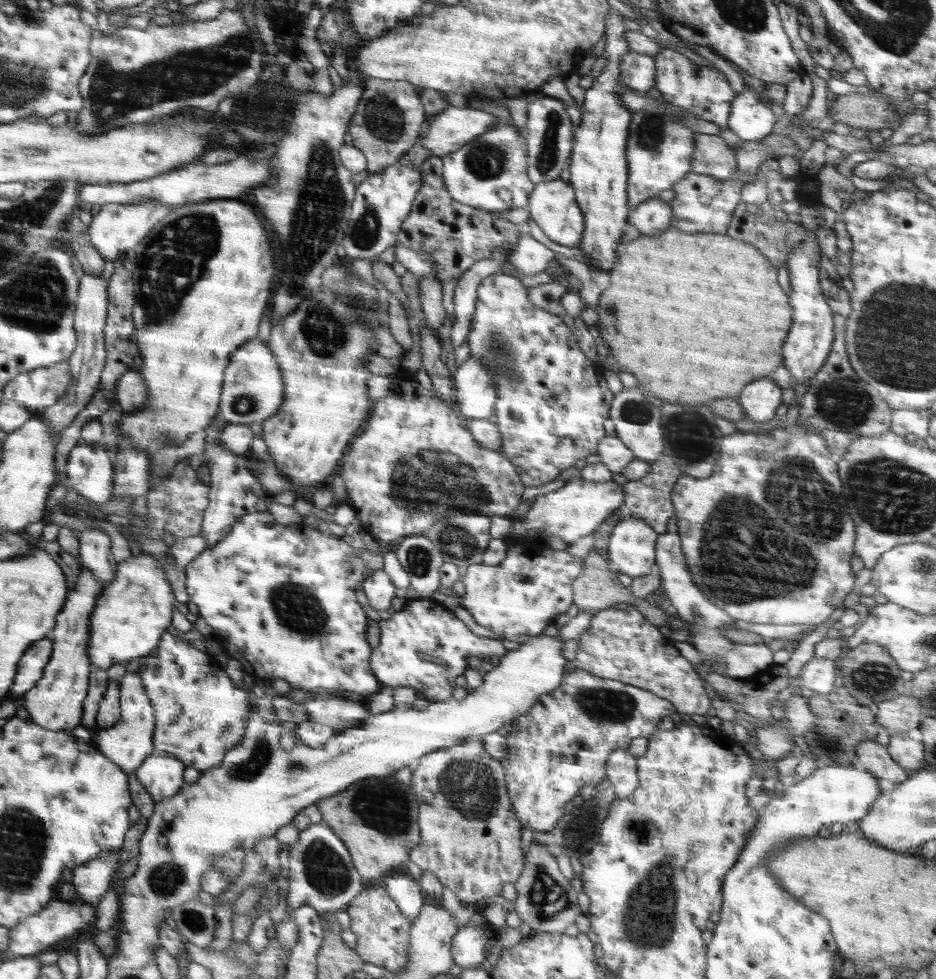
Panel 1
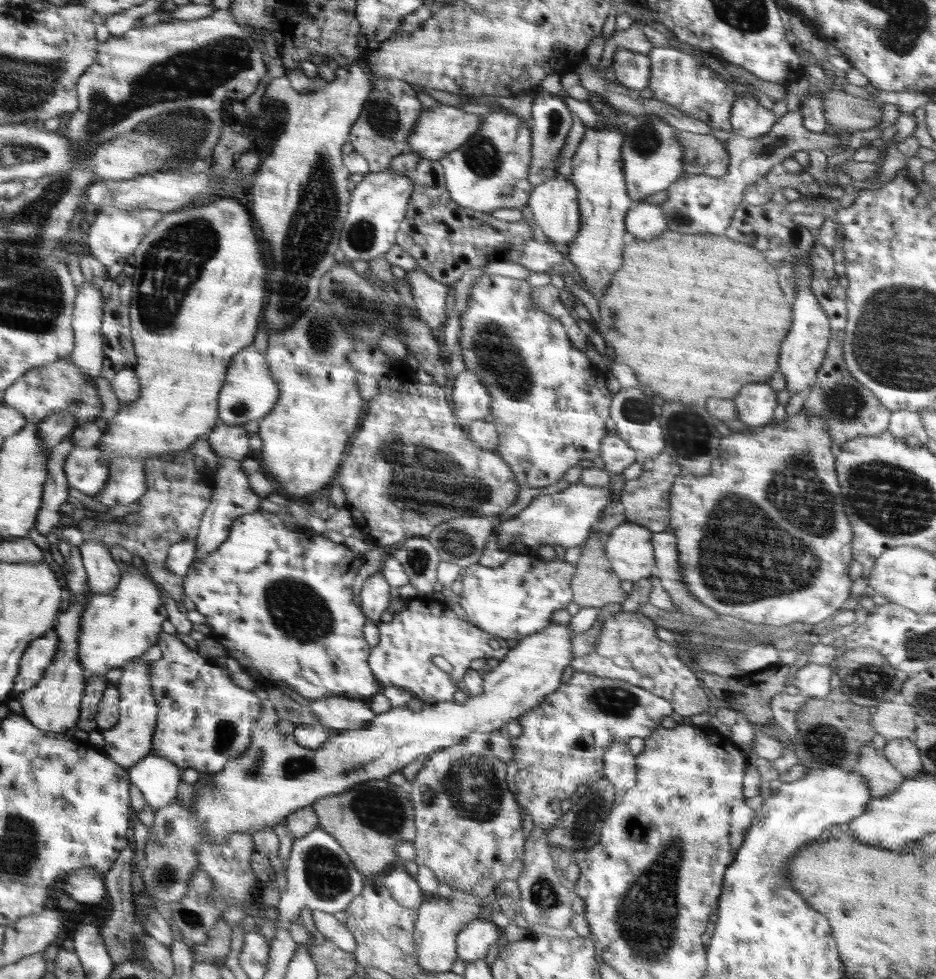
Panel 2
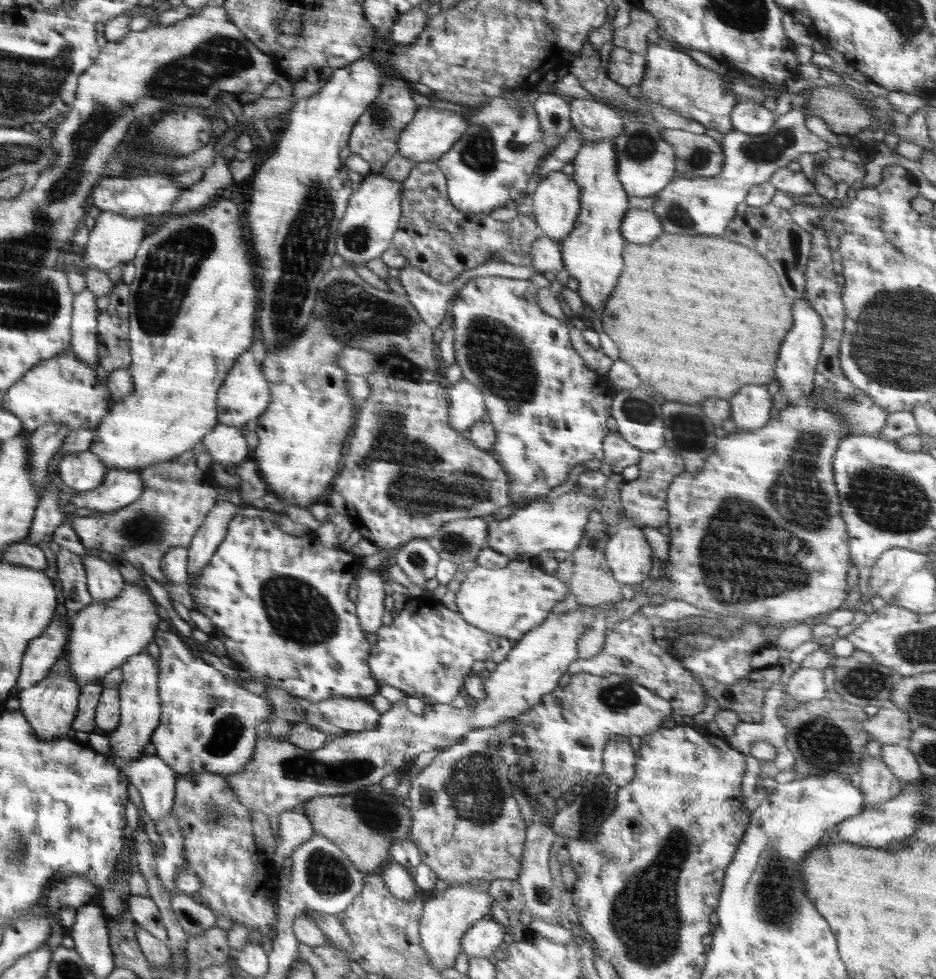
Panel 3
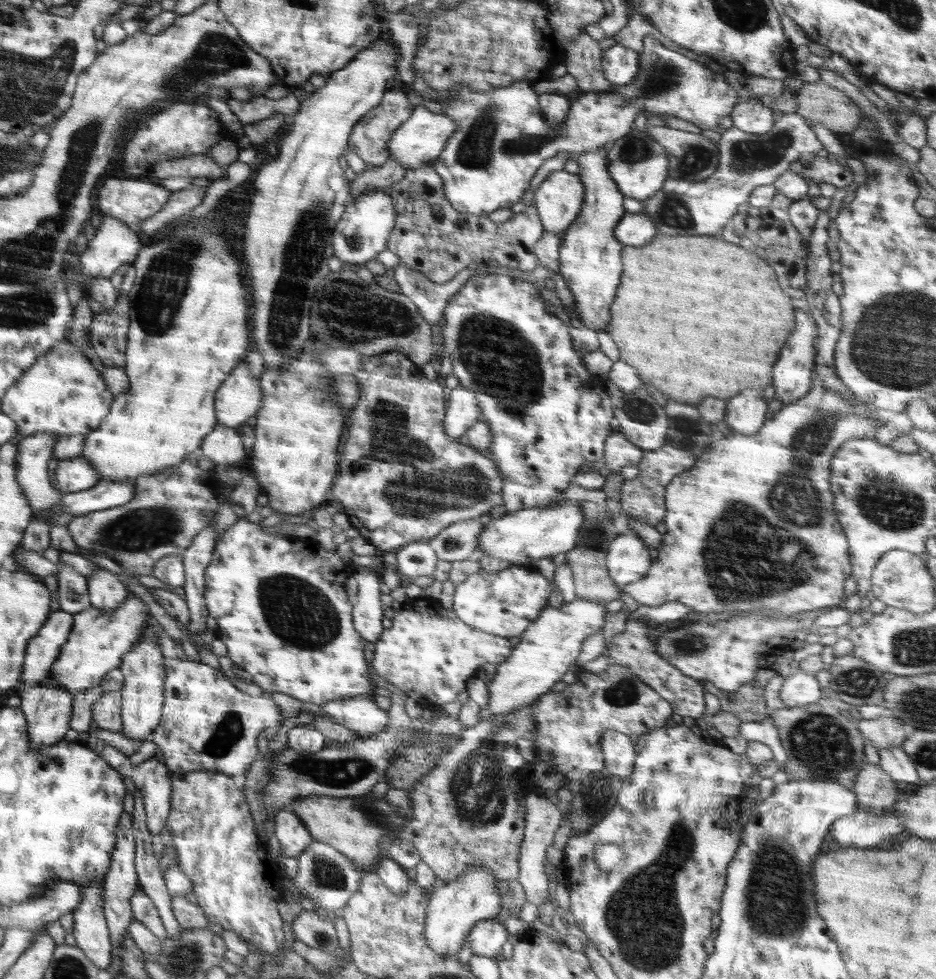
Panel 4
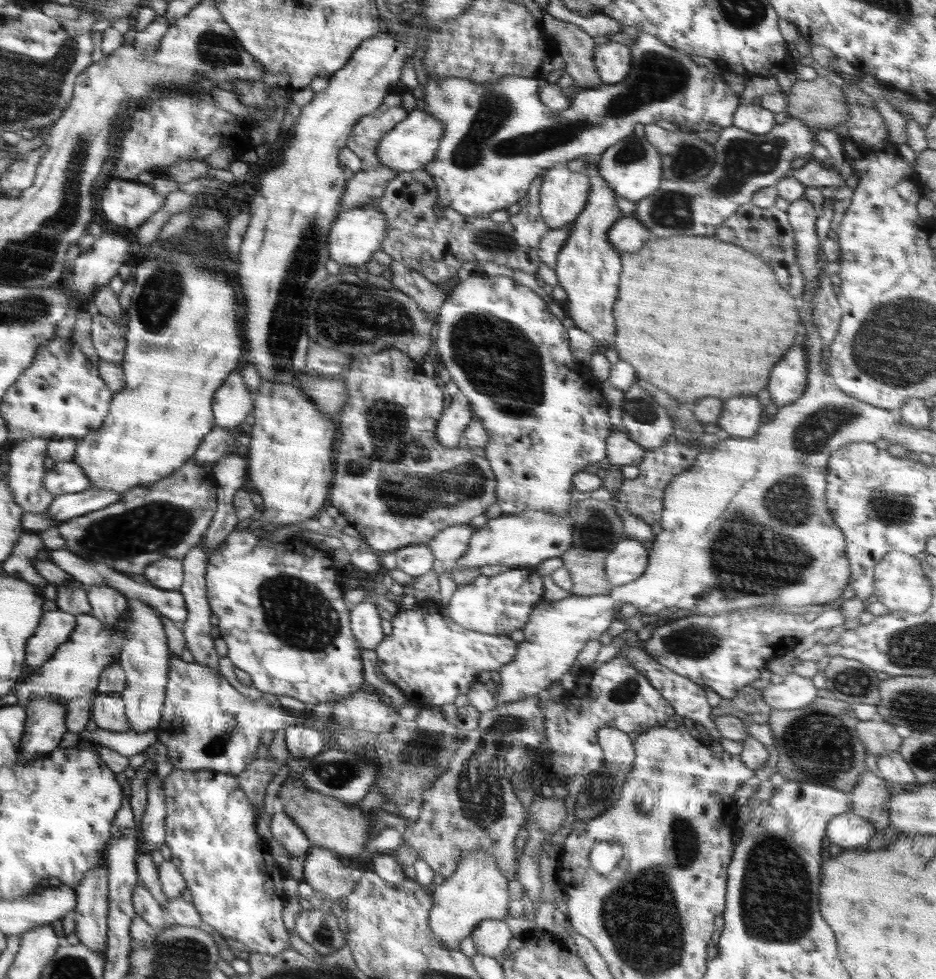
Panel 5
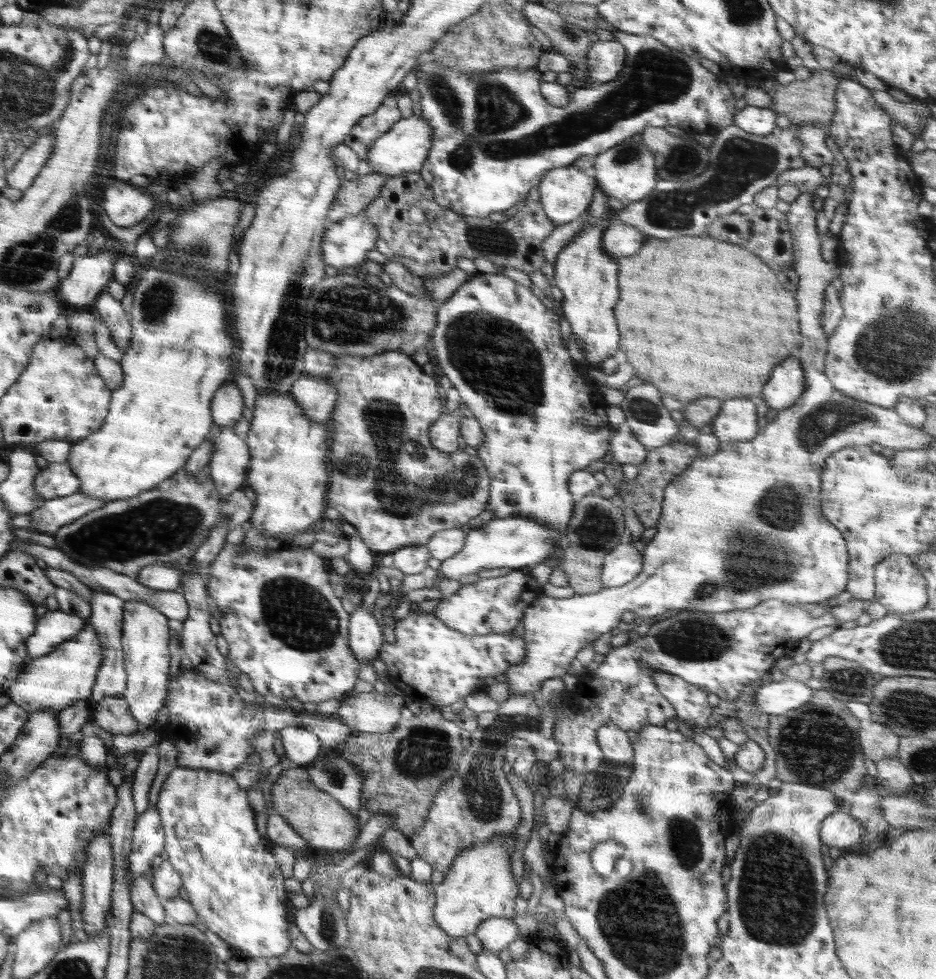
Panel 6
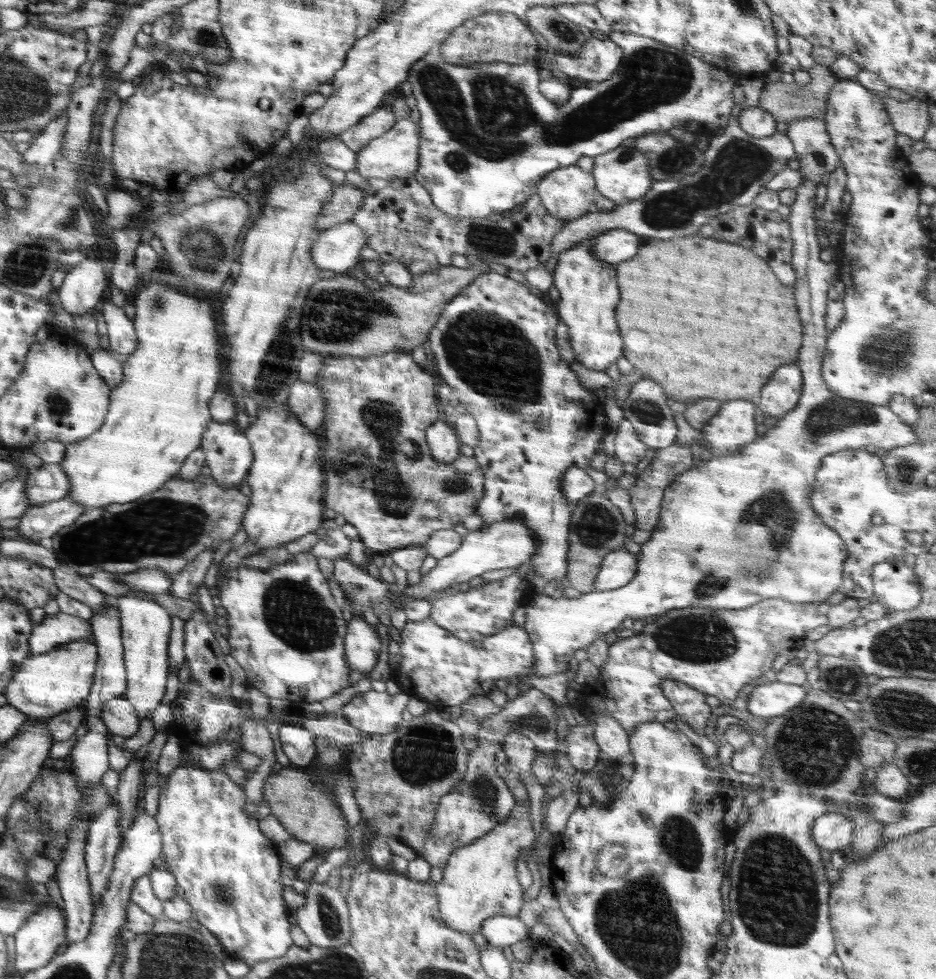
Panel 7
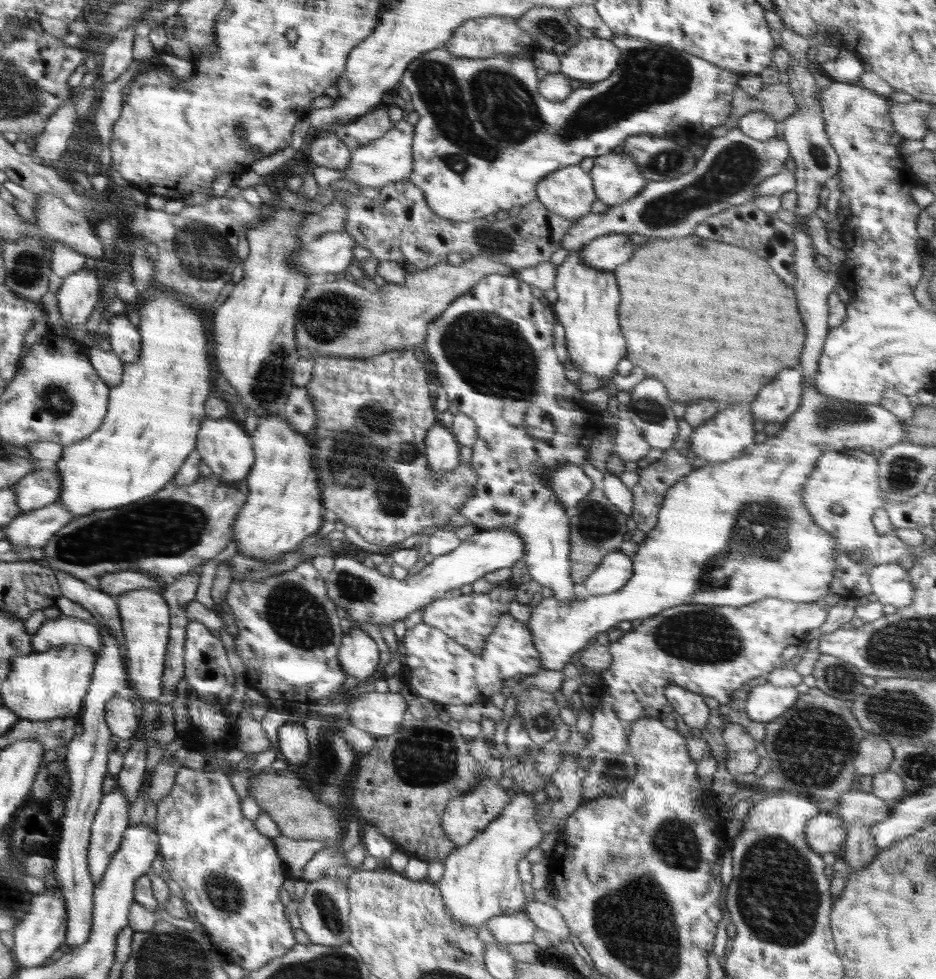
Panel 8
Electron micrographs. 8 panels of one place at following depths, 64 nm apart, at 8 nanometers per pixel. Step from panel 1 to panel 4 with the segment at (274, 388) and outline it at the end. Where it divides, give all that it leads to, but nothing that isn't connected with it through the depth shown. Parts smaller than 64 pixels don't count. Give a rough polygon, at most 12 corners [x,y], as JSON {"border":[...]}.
{"border":[[242,357],[218,388],[218,425],[233,429],[262,408],[261,380]]}

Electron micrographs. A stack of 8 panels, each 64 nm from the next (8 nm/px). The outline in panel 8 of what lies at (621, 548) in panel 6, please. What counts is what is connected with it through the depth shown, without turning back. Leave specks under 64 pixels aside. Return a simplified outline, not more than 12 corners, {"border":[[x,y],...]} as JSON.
{"border":[[607,554],[582,584],[586,596],[623,588],[633,576],[632,557]]}

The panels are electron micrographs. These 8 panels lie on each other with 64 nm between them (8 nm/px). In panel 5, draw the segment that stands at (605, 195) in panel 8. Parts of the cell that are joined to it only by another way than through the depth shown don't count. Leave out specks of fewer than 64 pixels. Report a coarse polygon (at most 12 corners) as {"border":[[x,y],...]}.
{"border":[[642,134],[597,164],[616,196],[640,201],[663,180],[660,152]]}

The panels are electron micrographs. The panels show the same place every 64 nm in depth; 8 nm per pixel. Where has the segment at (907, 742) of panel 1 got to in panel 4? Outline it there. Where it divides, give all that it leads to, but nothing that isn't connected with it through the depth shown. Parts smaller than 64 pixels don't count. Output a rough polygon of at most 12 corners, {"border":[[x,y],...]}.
{"border":[[902,747],[882,748],[879,765],[896,782],[918,783]]}

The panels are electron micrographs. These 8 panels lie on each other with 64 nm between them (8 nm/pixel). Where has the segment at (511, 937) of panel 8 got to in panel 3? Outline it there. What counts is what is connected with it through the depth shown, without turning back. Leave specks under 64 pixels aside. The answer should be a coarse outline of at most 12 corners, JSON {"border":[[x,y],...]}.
{"border":[[494,918],[476,921],[462,935],[462,954],[500,954],[507,927]]}

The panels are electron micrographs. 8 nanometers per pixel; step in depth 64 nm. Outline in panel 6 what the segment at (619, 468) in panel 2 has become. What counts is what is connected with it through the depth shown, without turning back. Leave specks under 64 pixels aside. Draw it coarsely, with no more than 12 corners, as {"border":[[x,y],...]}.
{"border":[[618,424],[609,450],[618,464],[640,466],[648,448],[632,428]]}

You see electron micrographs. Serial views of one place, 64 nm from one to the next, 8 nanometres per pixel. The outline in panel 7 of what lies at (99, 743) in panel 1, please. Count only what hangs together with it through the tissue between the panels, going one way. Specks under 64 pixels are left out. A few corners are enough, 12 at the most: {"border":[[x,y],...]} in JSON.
{"border":[[119,598],[127,687],[139,720],[166,694],[171,617]]}

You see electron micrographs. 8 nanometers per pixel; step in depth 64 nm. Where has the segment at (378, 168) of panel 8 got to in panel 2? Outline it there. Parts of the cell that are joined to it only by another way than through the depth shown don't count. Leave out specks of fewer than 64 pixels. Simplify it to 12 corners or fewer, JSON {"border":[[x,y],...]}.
{"border":[[424,110],[406,151],[440,160],[465,144],[483,116]]}

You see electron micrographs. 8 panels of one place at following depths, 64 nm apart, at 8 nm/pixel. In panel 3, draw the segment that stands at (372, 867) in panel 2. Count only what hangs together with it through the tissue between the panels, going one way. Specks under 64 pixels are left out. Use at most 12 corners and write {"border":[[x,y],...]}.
{"border":[[381,783],[300,804],[365,874],[393,862],[412,813]]}

